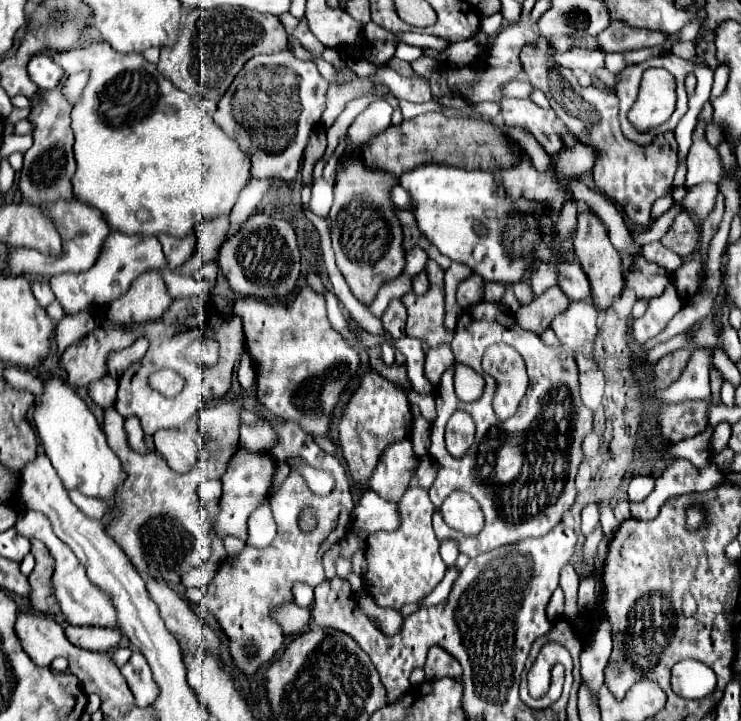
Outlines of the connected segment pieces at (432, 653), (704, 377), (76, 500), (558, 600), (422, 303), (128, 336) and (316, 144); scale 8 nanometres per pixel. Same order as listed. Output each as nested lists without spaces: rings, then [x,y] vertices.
[[[430,647],[428,659],[424,663],[426,679],[440,679],[440,677],[454,677],[460,679],[462,667],[460,663],[442,647]]]
[[[692,351],[682,375],[668,387],[656,389],[650,399],[658,403],[678,403],[684,399],[708,399],[710,387],[710,353]]]
[[[70,491],[68,493],[72,503],[84,513],[88,515],[90,519],[98,519],[100,521],[100,515],[104,515],[104,503],[96,503],[94,499],[86,499],[86,495],[80,495],[78,491]]]
[[[558,587],[554,593],[552,593],[552,597],[550,597],[550,603],[548,603],[548,619],[550,621],[556,621],[558,617],[562,617],[562,611],[564,609],[564,593],[562,593],[562,589]]]
[[[404,295],[402,303],[408,311],[408,337],[424,339],[430,343],[430,347],[450,345],[454,333],[444,327],[444,297]]]
[[[98,327],[96,331],[86,335],[80,343],[70,345],[64,351],[60,363],[68,373],[68,383],[74,387],[88,387],[92,381],[102,379],[106,375],[108,353],[124,349],[140,337],[144,337],[144,333],[138,333],[138,329],[134,333],[112,331],[112,335],[108,335]]]
[[[322,129],[314,131],[310,141],[308,141],[308,147],[304,151],[304,161],[302,161],[302,169],[300,169],[300,177],[302,177],[302,187],[310,185],[312,183],[312,169],[314,169],[314,163],[324,155],[326,151],[326,133]]]

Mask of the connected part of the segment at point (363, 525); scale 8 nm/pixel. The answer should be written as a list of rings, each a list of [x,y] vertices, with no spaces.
[[[366,491],[352,509],[352,529],[362,529],[370,535],[376,531],[396,531],[396,527],[396,503],[384,501],[374,491]]]

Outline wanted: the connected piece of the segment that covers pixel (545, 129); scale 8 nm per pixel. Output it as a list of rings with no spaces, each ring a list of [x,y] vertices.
[[[502,99],[500,105],[506,125],[528,127],[546,153],[552,155],[564,147],[562,135],[558,131],[558,117],[552,109],[546,111],[528,99]]]

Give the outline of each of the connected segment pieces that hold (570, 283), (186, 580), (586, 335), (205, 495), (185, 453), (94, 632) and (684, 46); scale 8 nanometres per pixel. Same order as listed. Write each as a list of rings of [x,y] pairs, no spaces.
[[[556,261],[554,269],[558,273],[558,287],[568,299],[590,299],[590,283],[576,261]]]
[[[206,563],[206,565],[200,565],[188,573],[182,575],[182,583],[184,587],[198,587],[198,589],[204,589],[216,575],[218,567],[214,563]]]
[[[572,301],[562,313],[552,319],[552,331],[560,339],[562,345],[568,349],[578,349],[586,341],[596,339],[596,325],[594,325],[594,311],[596,307],[586,301]]]
[[[204,481],[198,485],[200,501],[214,501],[220,497],[220,481]]]
[[[178,429],[156,431],[154,445],[156,453],[164,457],[174,471],[188,471],[188,467],[192,467],[200,455],[198,445],[184,431]]]
[[[68,625],[64,631],[70,643],[96,651],[96,653],[114,651],[122,641],[122,633],[112,627],[72,627]]]
[[[676,43],[674,49],[672,49],[672,53],[678,55],[678,57],[682,57],[682,59],[686,59],[686,61],[692,61],[692,63],[696,61],[696,59],[694,59],[696,47],[694,47],[692,43]]]

